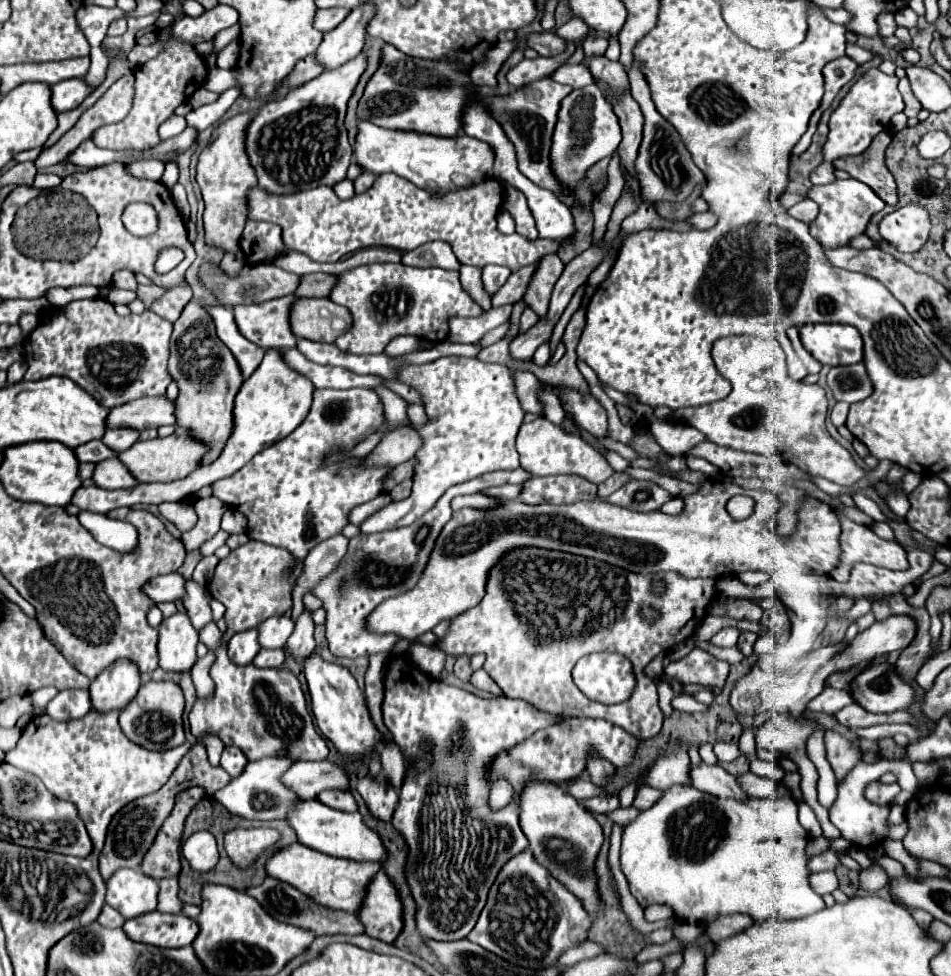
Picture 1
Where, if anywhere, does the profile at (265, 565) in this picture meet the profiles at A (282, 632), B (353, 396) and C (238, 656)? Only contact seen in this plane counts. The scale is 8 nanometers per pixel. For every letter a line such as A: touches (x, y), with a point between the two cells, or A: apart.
A: touches (268, 618)
B: touches (277, 546)
C: touches (241, 631)

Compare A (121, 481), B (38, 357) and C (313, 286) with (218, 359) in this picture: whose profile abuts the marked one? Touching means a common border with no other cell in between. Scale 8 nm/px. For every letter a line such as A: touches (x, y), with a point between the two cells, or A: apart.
A: apart
B: touches (169, 353)
C: apart

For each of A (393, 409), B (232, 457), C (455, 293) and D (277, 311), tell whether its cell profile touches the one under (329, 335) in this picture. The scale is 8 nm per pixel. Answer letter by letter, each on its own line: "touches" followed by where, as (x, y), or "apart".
A: apart
B: apart
C: touches (343, 306)
D: touches (289, 321)

